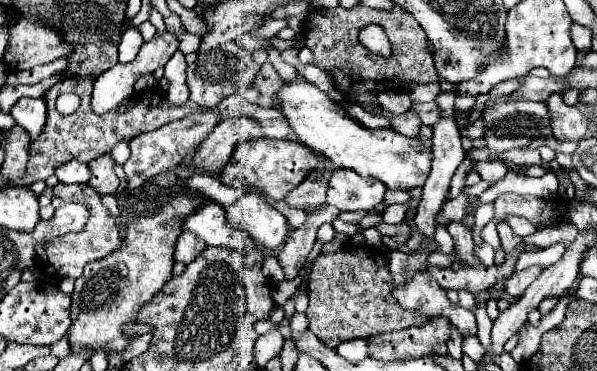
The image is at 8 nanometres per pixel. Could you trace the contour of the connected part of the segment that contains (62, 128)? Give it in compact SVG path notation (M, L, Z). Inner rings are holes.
M69 77L65 81L57 81L47 93L45 93L45 101L47 101L47 109L49 109L49 117L47 117L47 125L41 133L41 137L31 145L31 153L29 153L29 163L27 163L27 173L23 175L23 179L19 181L19 185L31 185L39 179L47 179L49 175L55 173L55 169L59 165L63 165L65 161L77 159L83 163L89 163L91 159L103 155L103 153L111 153L111 149L123 141L123 139L133 139L141 133L153 131L165 123L171 123L175 119L181 119L193 111L197 111L199 107L193 101L187 101L181 107L175 107L167 101L167 97L157 95L155 91L149 93L139 93L138 98L135 95L129 97L129 111L127 113L117 113L117 109L105 113L105 115L95 115L91 111L90 100L93 90L93 81L95 79L81 79L81 77ZM61 93L76 93L80 97L79 109L71 115L61 115L55 107L55 101Z

